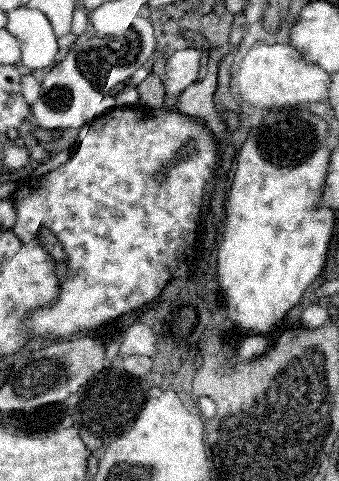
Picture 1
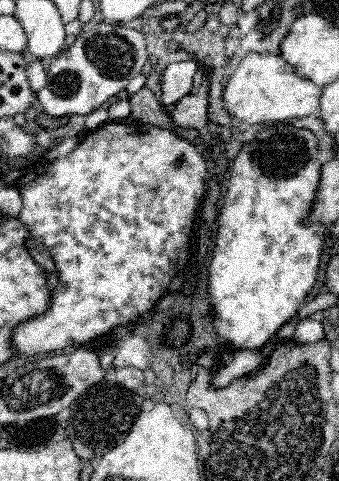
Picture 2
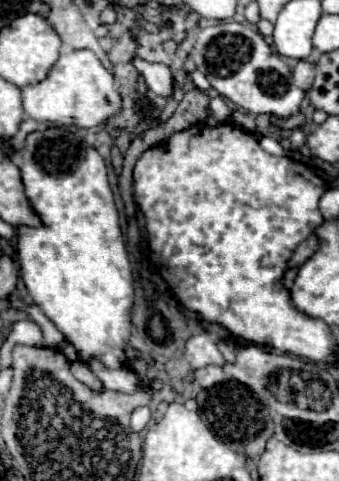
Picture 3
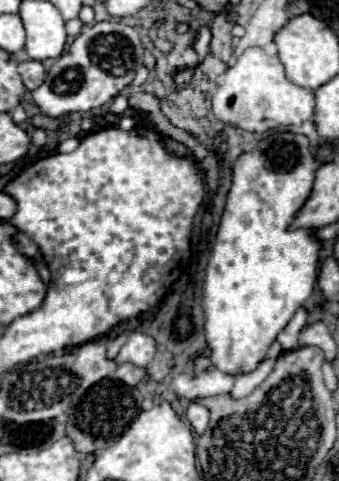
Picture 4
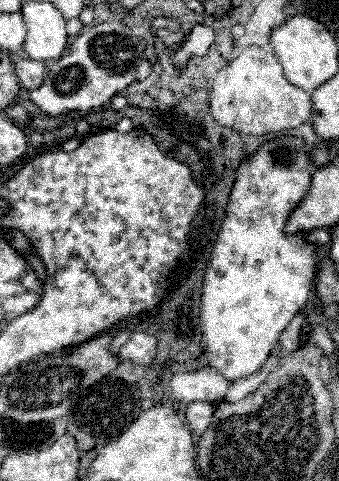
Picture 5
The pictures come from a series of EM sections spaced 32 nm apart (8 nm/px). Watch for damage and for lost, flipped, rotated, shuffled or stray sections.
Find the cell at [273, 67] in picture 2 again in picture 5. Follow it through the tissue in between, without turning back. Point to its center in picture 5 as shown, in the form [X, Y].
[250, 96]

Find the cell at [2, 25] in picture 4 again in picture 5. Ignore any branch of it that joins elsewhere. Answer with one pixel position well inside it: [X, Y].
[8, 31]

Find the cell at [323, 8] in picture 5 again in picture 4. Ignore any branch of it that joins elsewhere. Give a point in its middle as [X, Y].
[338, 3]

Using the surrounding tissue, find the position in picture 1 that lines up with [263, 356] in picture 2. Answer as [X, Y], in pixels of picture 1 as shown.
[270, 343]

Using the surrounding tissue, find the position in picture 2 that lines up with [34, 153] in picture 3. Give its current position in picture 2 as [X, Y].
[304, 153]

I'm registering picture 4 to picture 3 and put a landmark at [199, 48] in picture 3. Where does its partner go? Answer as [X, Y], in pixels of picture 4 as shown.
[139, 48]

